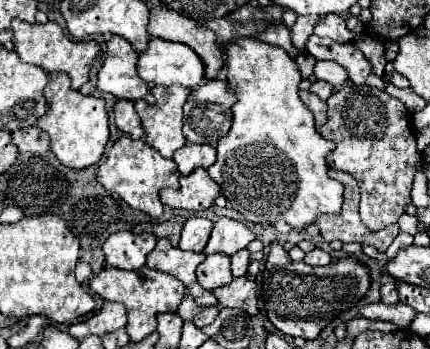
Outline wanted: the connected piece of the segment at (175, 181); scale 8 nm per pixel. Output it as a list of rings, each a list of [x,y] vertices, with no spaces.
[[[123,135],[121,139],[117,139],[105,161],[97,167],[97,181],[117,193],[127,205],[131,205],[133,209],[139,209],[143,213],[147,213],[149,217],[159,217],[163,213],[163,203],[159,201],[159,191],[165,187],[179,187],[179,169],[171,159],[161,157],[161,153],[153,147],[149,147],[143,139],[131,139],[129,135]]]

